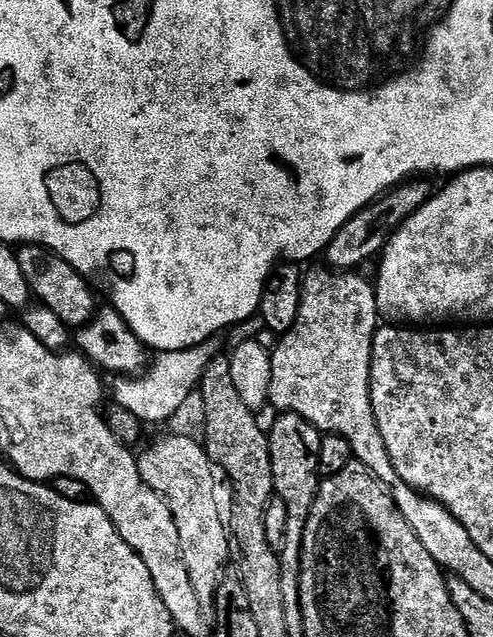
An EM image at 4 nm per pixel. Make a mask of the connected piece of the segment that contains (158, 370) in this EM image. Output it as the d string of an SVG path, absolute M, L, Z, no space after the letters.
M210 340L186 350L167 350L158 353L144 372L136 376L121 376L114 381L117 383L114 384L113 390L111 386L112 401L127 408L127 412L132 412L143 424L168 423L169 418L175 416L176 410L183 405L183 400L187 400L187 396L194 394L200 387L207 364L211 364L211 360L218 357L217 344L216 341Z

